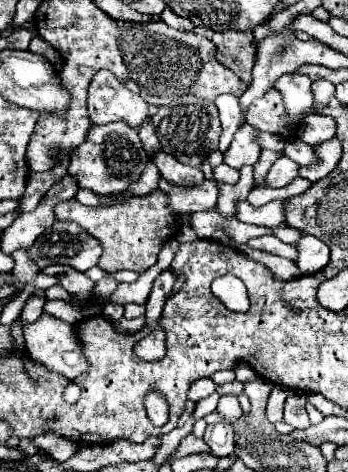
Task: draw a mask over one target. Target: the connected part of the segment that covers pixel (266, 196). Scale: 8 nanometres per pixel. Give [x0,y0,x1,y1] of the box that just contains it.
[248,188,280,208]

